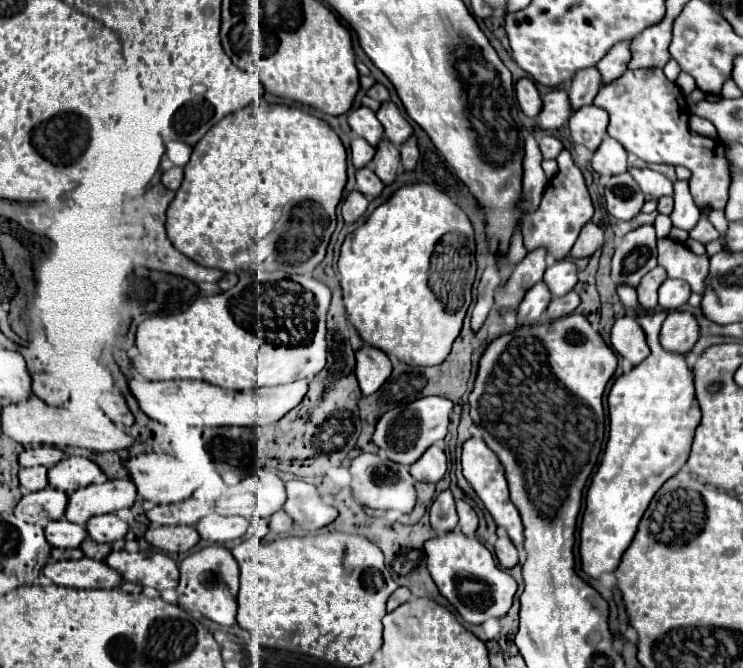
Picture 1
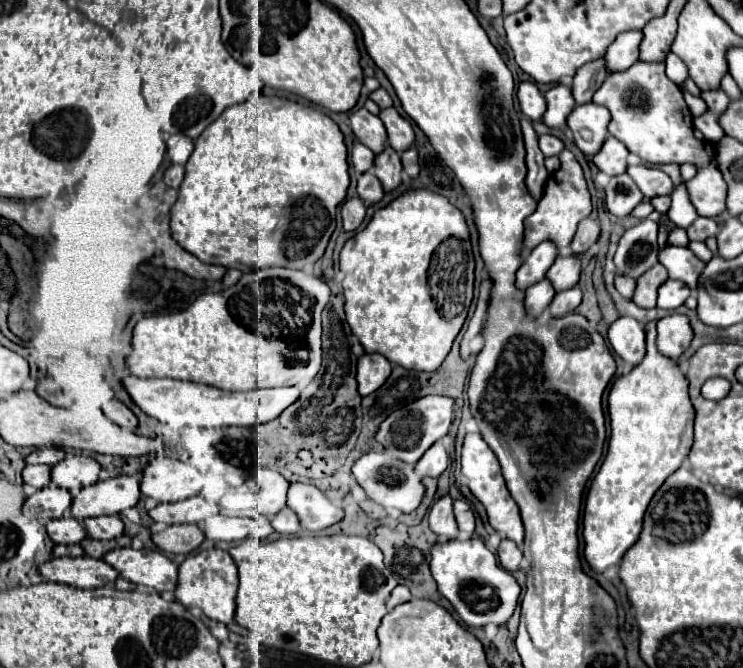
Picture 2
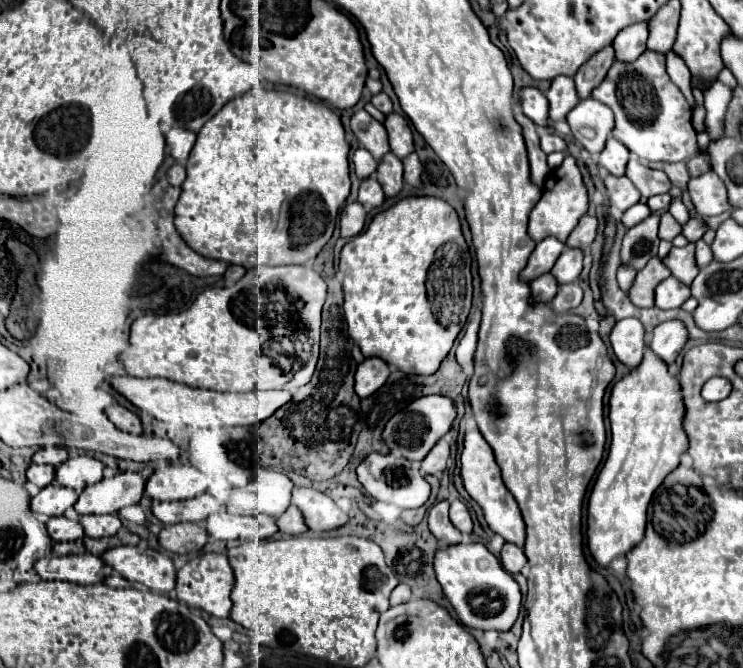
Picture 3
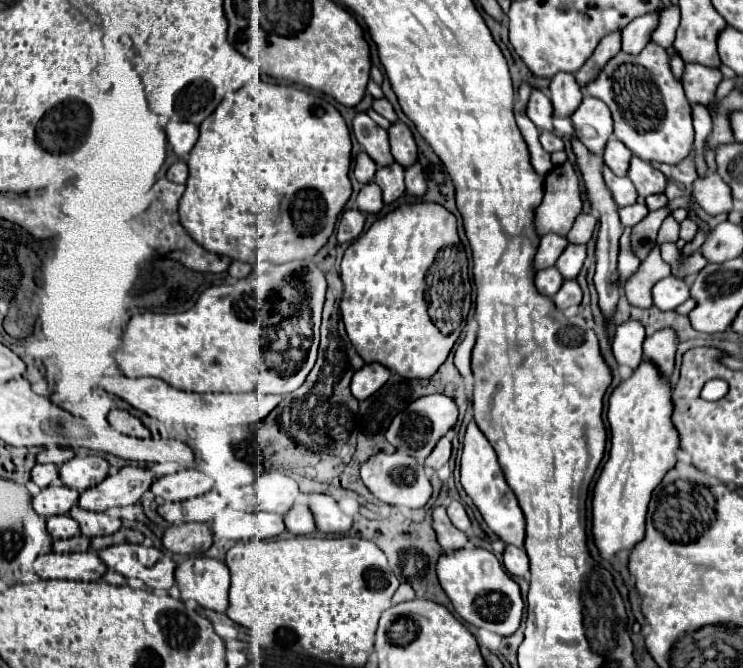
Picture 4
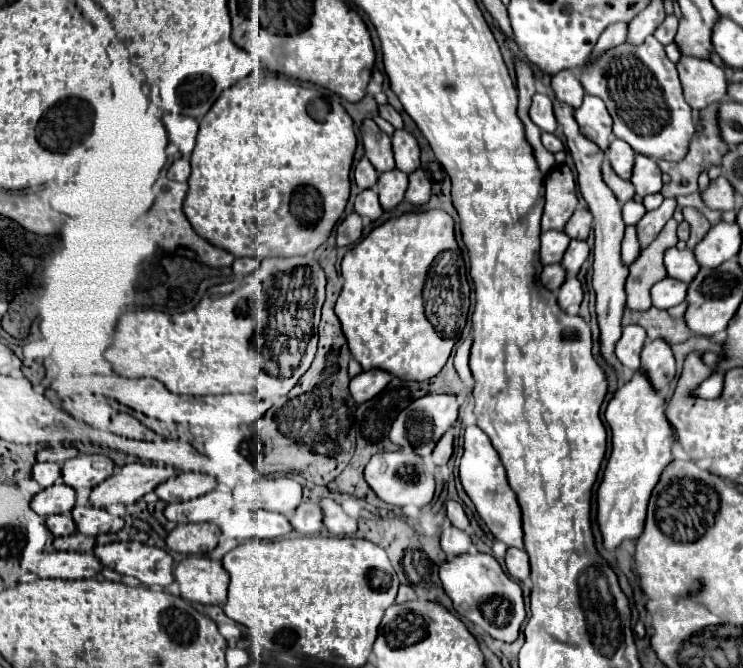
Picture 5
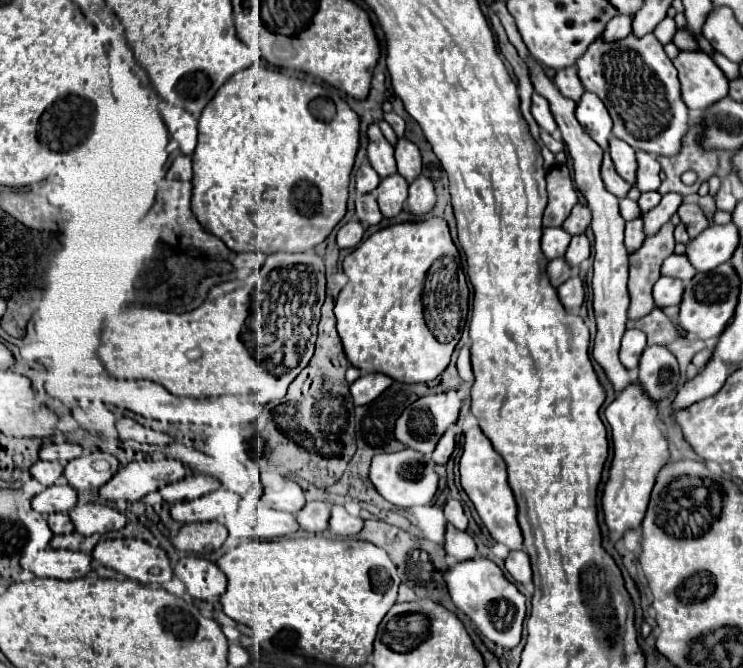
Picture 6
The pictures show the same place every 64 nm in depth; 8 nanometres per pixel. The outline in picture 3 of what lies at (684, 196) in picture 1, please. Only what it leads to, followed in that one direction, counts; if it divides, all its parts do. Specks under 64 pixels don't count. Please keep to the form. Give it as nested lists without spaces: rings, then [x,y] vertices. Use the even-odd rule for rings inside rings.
[[[674,198],[674,200],[671,201],[669,213],[672,214],[676,221],[682,226],[690,220],[690,214],[682,202],[682,198]]]

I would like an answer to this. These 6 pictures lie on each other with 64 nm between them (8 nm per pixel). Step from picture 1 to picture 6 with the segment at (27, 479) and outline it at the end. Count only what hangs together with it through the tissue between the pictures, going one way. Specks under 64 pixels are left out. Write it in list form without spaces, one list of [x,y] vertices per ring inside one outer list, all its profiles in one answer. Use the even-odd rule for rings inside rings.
[[[38,460],[38,462],[34,464],[34,468],[30,468],[30,472],[32,472],[32,476],[34,476],[40,484],[52,486],[54,480],[62,476],[64,466],[62,466],[60,462],[44,462],[44,460]]]

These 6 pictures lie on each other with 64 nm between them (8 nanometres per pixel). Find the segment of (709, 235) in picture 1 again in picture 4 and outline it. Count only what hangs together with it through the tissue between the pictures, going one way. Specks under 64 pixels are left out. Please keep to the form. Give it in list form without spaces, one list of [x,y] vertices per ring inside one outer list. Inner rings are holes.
[[[686,218],[686,220],[680,224],[680,238],[682,238],[682,240],[686,240],[686,242],[690,242],[690,240],[694,238],[696,230],[698,230],[696,222],[694,222],[694,220],[690,220],[690,218]]]

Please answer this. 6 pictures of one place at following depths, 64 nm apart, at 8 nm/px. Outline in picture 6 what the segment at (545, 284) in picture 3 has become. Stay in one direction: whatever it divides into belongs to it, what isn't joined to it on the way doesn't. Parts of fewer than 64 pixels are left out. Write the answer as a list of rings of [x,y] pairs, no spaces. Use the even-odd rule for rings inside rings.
[[[554,258],[548,264],[548,276],[550,276],[552,286],[558,288],[562,282],[566,282],[572,276],[572,268],[570,268],[570,264],[566,264],[564,258]]]

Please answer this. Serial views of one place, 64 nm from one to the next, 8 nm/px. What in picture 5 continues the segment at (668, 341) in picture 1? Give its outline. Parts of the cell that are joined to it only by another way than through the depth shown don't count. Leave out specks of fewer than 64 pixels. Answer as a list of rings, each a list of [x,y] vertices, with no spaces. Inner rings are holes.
[[[648,340],[642,352],[642,372],[656,392],[664,392],[676,376],[672,348],[664,340]]]

